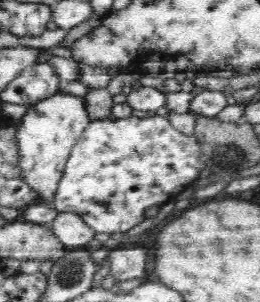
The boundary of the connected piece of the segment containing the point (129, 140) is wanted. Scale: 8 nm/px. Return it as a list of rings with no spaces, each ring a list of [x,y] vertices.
[[[158,114],[147,118],[105,118],[91,121],[73,145],[63,177],[55,193],[55,210],[80,215],[86,225],[97,234],[125,234],[141,224],[146,209],[171,202],[188,185],[206,174],[206,163],[201,157],[201,145],[193,133],[187,135]]]

